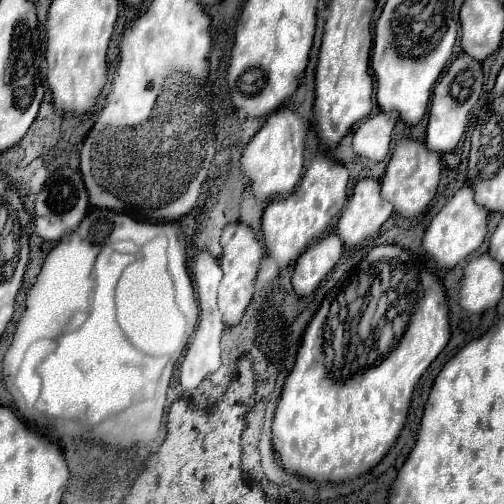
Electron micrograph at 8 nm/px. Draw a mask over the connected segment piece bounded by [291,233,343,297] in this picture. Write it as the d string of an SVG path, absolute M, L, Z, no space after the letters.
M335 233L319 239L297 259L295 271L291 277L293 289L299 297L307 297L315 291L321 279L335 267L343 253L343 243Z

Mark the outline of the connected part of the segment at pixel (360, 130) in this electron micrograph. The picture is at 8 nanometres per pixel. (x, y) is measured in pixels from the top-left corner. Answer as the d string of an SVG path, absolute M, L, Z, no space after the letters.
M379 111L377 115L367 117L353 133L353 151L371 161L383 161L389 153L391 131L395 127L395 121L395 111Z

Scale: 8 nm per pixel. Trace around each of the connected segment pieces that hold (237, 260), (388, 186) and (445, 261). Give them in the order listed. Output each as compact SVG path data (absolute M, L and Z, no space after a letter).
M243 223L227 225L221 235L221 245L223 245L223 255L219 259L219 265L225 275L219 287L219 309L221 309L225 325L231 327L241 321L247 305L251 303L253 283L255 283L255 275L257 275L257 269L263 257L263 249L261 249L261 243L255 239L253 229Z
M399 139L393 147L393 155L389 159L387 171L381 179L381 195L383 199L395 205L395 211L403 217L417 217L429 201L437 193L437 185L441 179L441 155L435 151L427 151L425 143L415 139Z
M469 185L461 187L447 203L445 207L433 217L431 225L427 227L423 235L423 249L427 255L431 255L439 267L453 269L461 259L469 257L473 251L477 251L487 235L487 217L489 213L475 203L475 195Z

